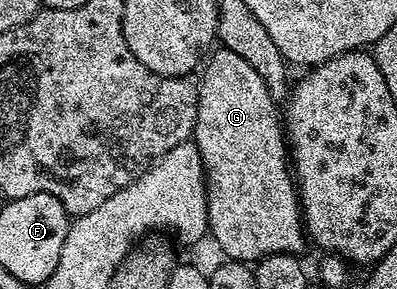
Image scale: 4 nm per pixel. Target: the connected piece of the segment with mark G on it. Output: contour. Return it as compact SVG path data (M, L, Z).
M222 46L216 47L215 53L212 51L206 57L205 66L207 69L203 72L203 80L198 81L199 101L197 102L197 118L195 119L195 131L193 133L193 143L203 159L203 178L207 181L207 227L209 229L210 239L215 239L219 243L222 254L229 260L242 260L244 262L258 262L265 259L266 256L273 254L289 254L290 256L302 253L303 247L308 247L309 237L305 231L305 225L299 207L299 198L297 195L297 185L293 179L292 169L289 167L289 148L285 143L285 128L281 123L281 112L277 109L277 101L273 99L261 75L244 58L235 54Z

